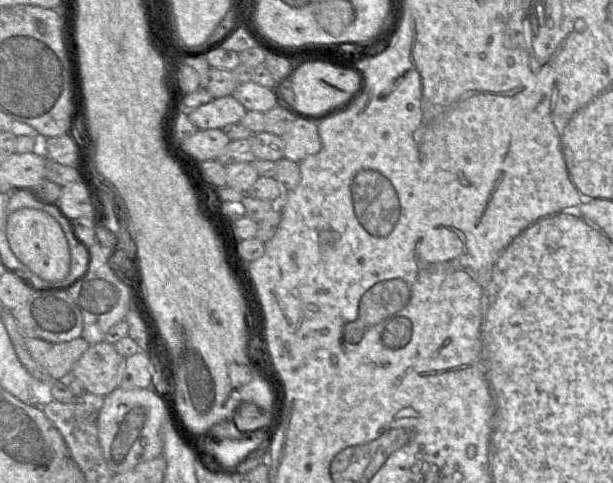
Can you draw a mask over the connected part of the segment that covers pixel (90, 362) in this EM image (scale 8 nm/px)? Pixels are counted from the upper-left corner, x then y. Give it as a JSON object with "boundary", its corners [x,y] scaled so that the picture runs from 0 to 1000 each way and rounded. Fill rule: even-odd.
{"boundary":[[[165,706],[145,716],[117,762],[116,774],[129,787],[139,812],[173,820],[196,801],[204,747],[206,741],[189,727],[186,712]]]}

